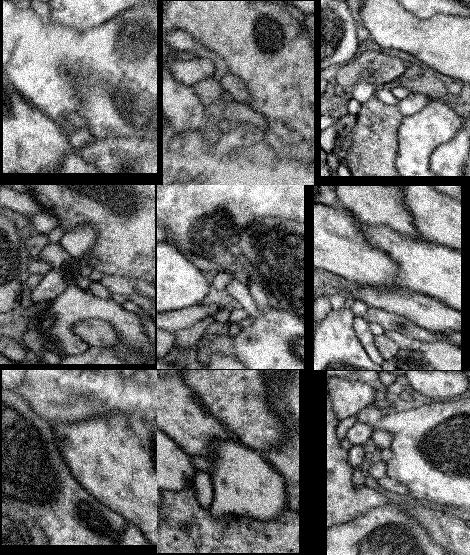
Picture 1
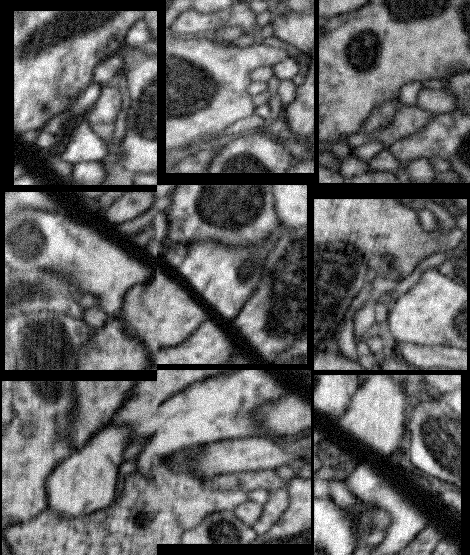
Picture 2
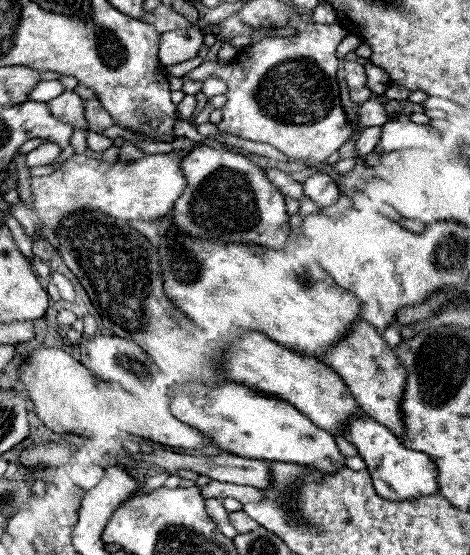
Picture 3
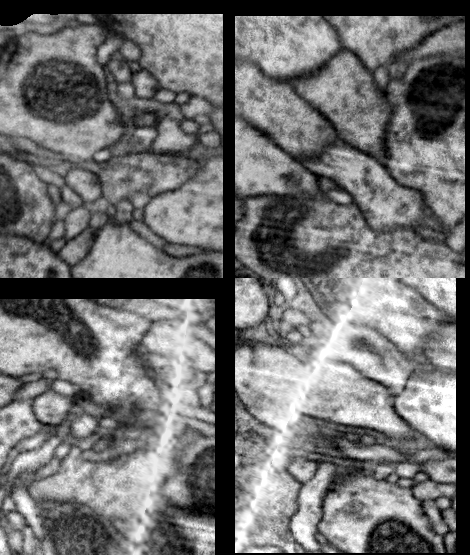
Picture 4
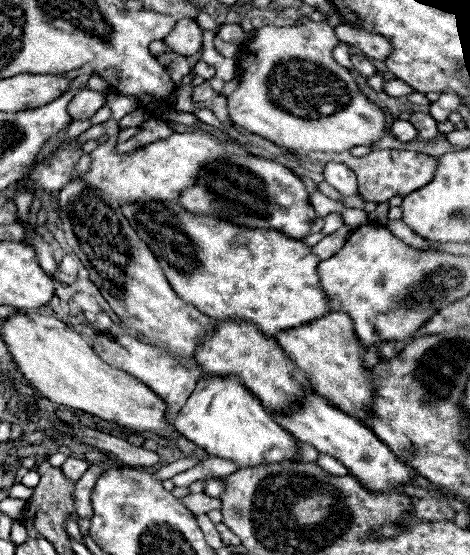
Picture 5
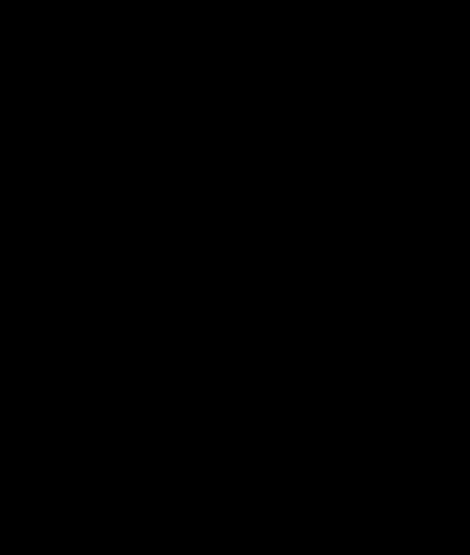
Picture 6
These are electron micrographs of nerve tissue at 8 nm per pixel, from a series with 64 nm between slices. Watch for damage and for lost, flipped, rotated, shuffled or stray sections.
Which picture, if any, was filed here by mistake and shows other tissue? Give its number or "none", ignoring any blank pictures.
none

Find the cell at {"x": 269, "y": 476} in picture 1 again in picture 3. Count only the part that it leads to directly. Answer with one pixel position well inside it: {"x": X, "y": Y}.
{"x": 396, "y": 472}

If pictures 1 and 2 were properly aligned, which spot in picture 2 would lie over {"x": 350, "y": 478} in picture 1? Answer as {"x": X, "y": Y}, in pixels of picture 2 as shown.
{"x": 288, "y": 111}

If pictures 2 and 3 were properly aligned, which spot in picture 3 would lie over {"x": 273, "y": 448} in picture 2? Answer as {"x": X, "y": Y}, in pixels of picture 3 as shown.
{"x": 214, "y": 464}

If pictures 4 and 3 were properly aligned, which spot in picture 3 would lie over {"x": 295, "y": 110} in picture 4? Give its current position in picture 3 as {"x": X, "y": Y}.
{"x": 309, "y": 372}

